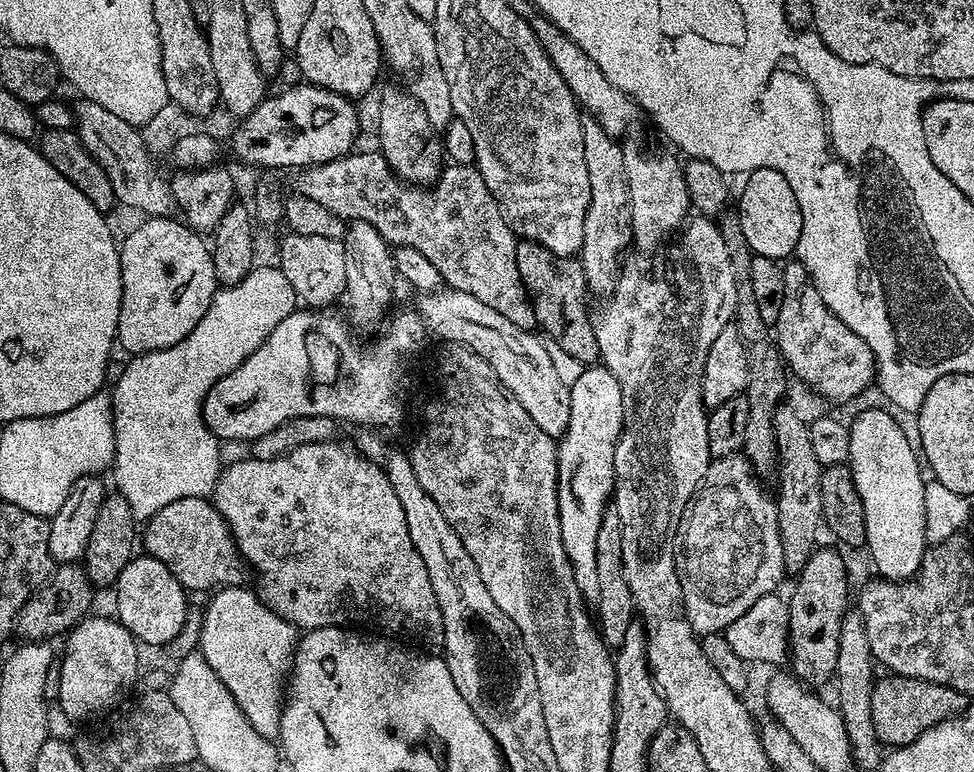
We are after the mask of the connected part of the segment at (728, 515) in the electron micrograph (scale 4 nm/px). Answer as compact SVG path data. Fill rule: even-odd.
M743 454L713 459L684 510L684 517L680 520L680 527L671 545L676 577L680 579L684 615L688 617L693 632L701 637L711 632L723 633L734 621L742 618L742 614L746 614L746 610L750 610L758 598L773 595L779 589L776 587L780 579L785 579L776 502L760 489L755 478L752 463Z

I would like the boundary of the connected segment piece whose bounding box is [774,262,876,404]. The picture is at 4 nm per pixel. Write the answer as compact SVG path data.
M788 262L783 265L784 293L782 294L782 311L778 313L774 325L774 339L776 347L780 349L780 355L787 371L793 377L805 380L814 391L836 404L844 404L847 400L856 400L868 387L873 387L876 378L876 355L870 350L868 341L858 338L850 326L842 323L822 302L822 294L818 294L812 277L808 275L808 269L803 263Z

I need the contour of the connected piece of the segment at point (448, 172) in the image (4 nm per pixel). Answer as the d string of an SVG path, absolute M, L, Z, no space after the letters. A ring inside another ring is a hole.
M356 150L347 156L339 156L315 165L310 175L312 175L310 195L316 202L322 202L326 210L341 218L347 217L346 214L349 212L352 218L371 222L380 231L381 238L388 241L389 245L407 245L418 250L418 254L430 258L430 262L434 262L438 274L447 287L472 294L520 329L533 331L537 327L531 297L524 289L524 279L518 274L516 261L518 237L512 231L512 226L504 216L504 211L500 209L494 194L486 186L479 168L467 164L452 164L441 171L439 180L431 185L430 190L425 190L420 186L405 184L386 162L383 152ZM380 200L388 201L380 209L376 209ZM451 252L456 252L456 272L448 272L448 264L444 261L444 256L450 255Z

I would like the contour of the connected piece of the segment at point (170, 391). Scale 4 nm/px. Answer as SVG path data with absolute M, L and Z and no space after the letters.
M253 266L250 274L229 288L221 287L212 298L212 305L206 310L202 322L169 348L157 352L141 352L133 355L132 360L120 372L116 380L116 392L111 393L112 415L120 412L120 428L132 436L132 440L124 440L124 444L132 444L132 448L172 448L172 444L196 444L196 440L204 440L200 432L204 432L204 400L210 390L226 374L230 374L247 358L258 350L258 346L272 333L274 326L282 322L291 312L297 311L296 293L288 287L288 279L279 267L260 268Z

